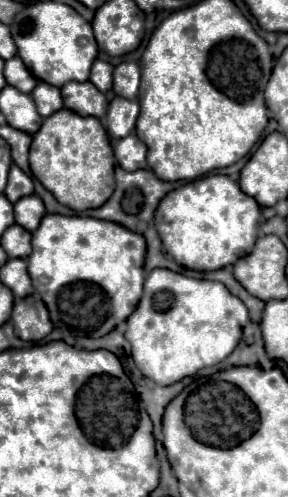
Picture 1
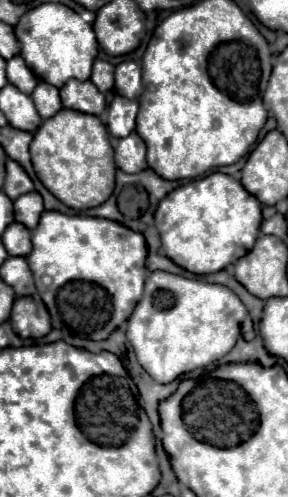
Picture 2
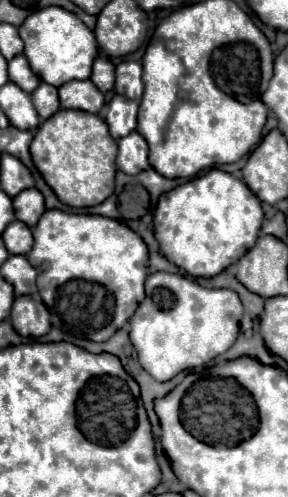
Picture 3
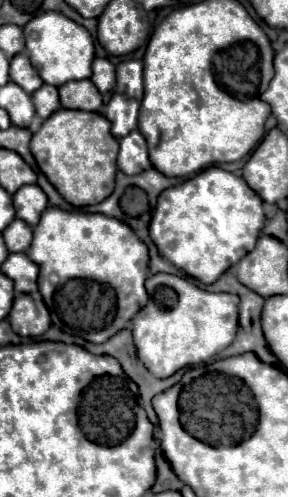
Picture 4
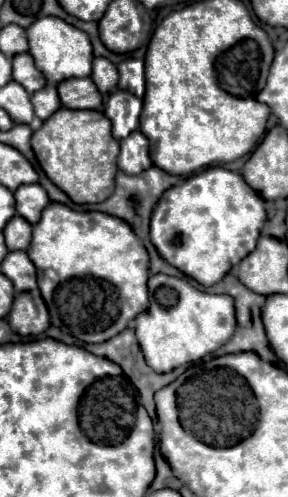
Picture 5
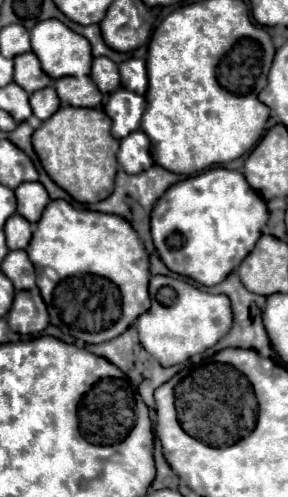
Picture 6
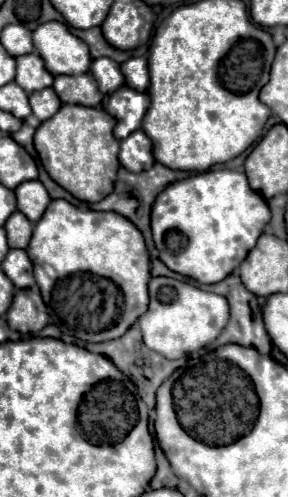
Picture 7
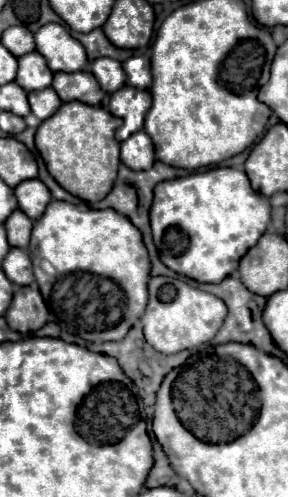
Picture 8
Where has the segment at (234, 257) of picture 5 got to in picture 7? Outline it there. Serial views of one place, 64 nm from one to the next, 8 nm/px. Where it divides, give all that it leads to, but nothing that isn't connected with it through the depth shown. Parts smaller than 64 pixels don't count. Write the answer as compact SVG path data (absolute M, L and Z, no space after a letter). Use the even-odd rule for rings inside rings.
M226 167L172 182L152 206L152 234L160 260L172 272L194 278L200 284L216 284L238 268L268 220L268 204L258 192L252 192L246 174Z

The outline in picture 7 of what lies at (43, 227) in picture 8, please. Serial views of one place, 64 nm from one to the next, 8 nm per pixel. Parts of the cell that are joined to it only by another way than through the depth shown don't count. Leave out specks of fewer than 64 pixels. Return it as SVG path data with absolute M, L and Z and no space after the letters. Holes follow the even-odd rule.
M52 200L44 216L36 222L26 252L32 260L33 274L52 316L52 324L58 324L64 332L78 336L84 342L106 342L120 338L148 310L150 256L140 230L128 218L116 212L94 212L86 206L74 206L66 200Z

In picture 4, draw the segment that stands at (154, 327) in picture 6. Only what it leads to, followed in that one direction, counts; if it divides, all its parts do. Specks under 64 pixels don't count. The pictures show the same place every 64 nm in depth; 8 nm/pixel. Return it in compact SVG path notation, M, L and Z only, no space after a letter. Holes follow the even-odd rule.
M152 274L146 290L148 304L132 318L132 336L140 362L156 378L168 378L184 366L206 362L232 344L238 330L236 294L208 292L172 274Z

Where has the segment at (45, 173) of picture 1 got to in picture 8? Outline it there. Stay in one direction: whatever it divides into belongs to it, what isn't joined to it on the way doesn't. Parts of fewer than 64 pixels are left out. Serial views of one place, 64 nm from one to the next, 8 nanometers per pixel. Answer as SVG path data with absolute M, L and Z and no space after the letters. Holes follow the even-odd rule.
M66 102L58 108L54 116L44 120L36 130L36 148L50 172L50 176L72 196L84 202L100 202L114 186L118 166L120 166L120 144L114 140L114 132L120 126L120 120L112 116L102 106L88 106L82 102Z

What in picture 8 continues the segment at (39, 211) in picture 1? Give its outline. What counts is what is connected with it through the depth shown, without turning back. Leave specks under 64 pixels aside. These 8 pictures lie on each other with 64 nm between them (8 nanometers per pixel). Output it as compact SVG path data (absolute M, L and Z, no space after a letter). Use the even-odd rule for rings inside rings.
M38 178L32 180L24 180L20 182L16 188L16 198L18 198L18 208L30 218L30 220L38 220L44 214L44 208L48 206L48 202L52 200L50 190L46 188L44 182L40 182Z

